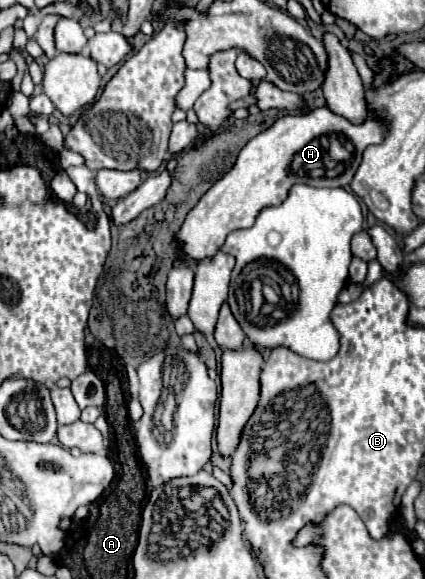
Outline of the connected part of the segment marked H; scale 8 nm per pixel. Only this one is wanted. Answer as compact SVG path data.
M327 107L277 119L267 131L253 137L241 149L233 169L227 171L189 211L177 233L177 241L183 243L181 255L189 261L201 261L215 255L231 231L251 227L259 211L283 203L295 183L313 187L347 187L359 167L365 147L381 143L385 135L385 123L375 119L371 113L361 125L349 123Z

